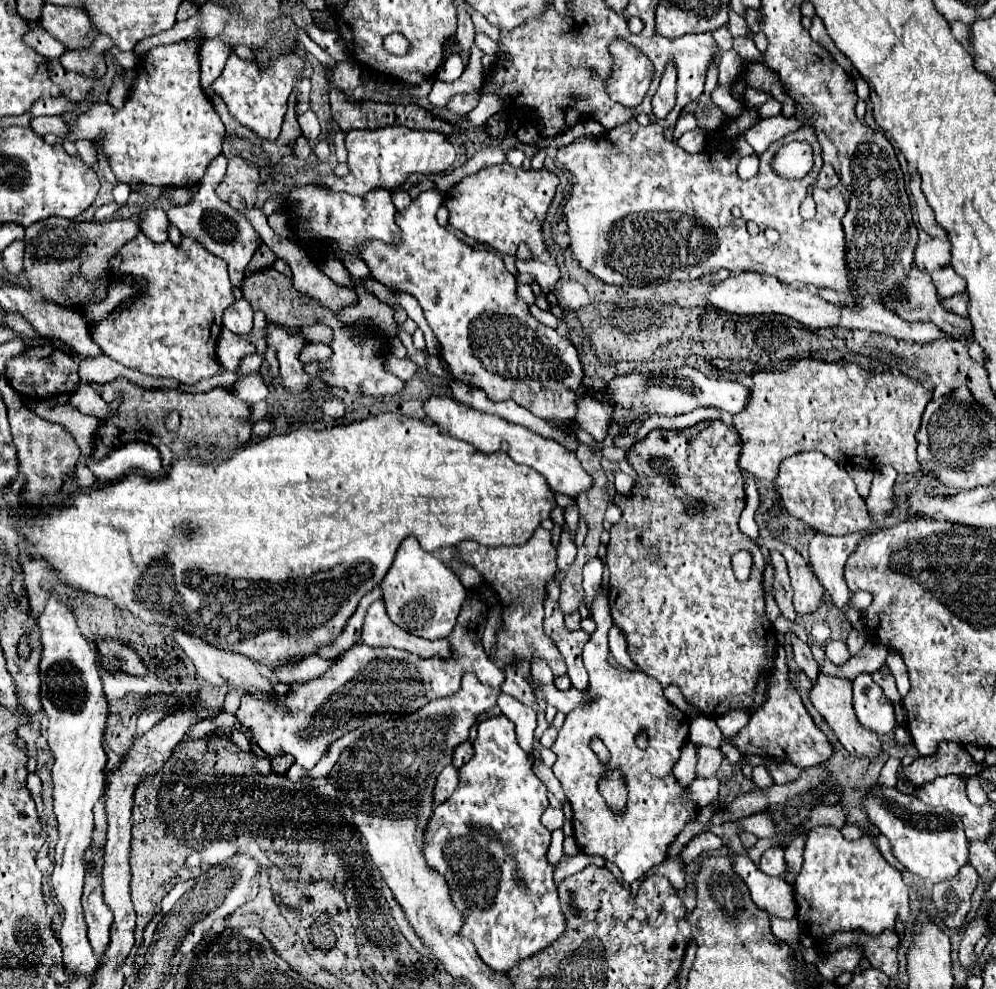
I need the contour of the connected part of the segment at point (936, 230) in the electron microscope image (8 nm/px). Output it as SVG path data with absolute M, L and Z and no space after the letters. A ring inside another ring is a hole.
M911 168L911 192L913 192L913 198L915 198L915 206L917 206L917 216L919 216L919 226L933 238L941 238L941 240L949 240L949 234L937 224L935 220L935 214L933 214L933 208L927 204L927 198L921 190L921 176L917 170Z

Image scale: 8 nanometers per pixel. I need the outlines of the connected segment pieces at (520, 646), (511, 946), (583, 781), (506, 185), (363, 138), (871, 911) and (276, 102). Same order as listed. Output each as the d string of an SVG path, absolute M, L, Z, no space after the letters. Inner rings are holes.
M539 528L531 536L531 540L525 546L499 546L499 548L487 548L477 546L475 542L461 542L457 546L445 546L439 550L443 564L451 566L455 560L461 564L473 566L485 582L491 582L491 588L497 592L503 610L501 610L501 624L495 634L495 642L491 648L491 656L495 656L497 666L513 666L513 662L525 658L543 658L549 668L553 670L553 676L565 676L567 666L565 660L555 646L555 642L545 634L543 630L543 600L547 596L547 582L557 572L557 548L551 542L551 532Z
M495 716L479 722L473 758L459 768L455 794L433 810L425 828L423 856L449 884L451 902L463 916L459 936L469 938L479 958L495 972L509 972L519 960L543 950L565 932L565 914L557 898L553 864L547 860L551 832L541 824L547 806L547 788L533 774L533 756L519 748L515 724L505 716Z
M589 560L583 568L583 590L585 590L585 602L591 604L591 612L593 612L593 620L597 624L595 632L591 634L589 642L583 648L583 664L589 672L589 688L587 692L591 694L591 700L587 706L575 708L573 712L567 714L555 744L551 746L551 750L557 756L557 762L553 764L553 772L559 778L563 792L573 808L573 829L575 840L579 844L579 848L585 854L593 854L593 856L601 856L603 860L613 862L621 872L625 882L633 882L639 876L643 876L649 868L661 864L667 856L667 846L675 840L675 836L679 834L679 830L695 816L697 808L691 802L681 802L679 794L683 792L683 788L679 788L675 784L675 776L673 776L673 766L675 766L675 756L679 756L681 746L687 742L689 736L689 718L675 708L673 704L669 704L663 696L663 688L661 684L657 684L653 678L649 678L647 674L639 672L639 670L625 670L625 668L617 668L611 666L607 662L609 656L609 646L607 646L607 634L613 626L611 614L609 614L609 602L607 602L607 594L601 590L601 572L603 572L603 562L601 560ZM637 732L647 734L647 748L641 750L635 744ZM593 736L599 736L605 746L611 752L611 760L607 764L601 764L597 754L589 748L589 742ZM607 770L623 770L625 772L625 786L627 786L627 806L623 812L615 812L613 808L607 806L603 796L599 794L599 782L603 778L603 774Z
M503 162L495 166L485 166L479 172L465 176L445 194L443 204L449 208L449 224L503 254L515 256L519 244L527 242L533 258L517 260L517 270L535 276L539 286L545 292L551 292L555 288L555 282L559 280L559 268L557 262L547 254L547 248L543 244L541 222L545 220L557 186L557 176L545 168L523 170L511 166L509 162Z
M385 126L377 130L351 130L345 138L349 150L349 176L325 176L319 180L331 190L345 190L351 194L365 194L371 188L401 188L411 174L443 174L455 162L455 148L441 132L411 130L405 126Z
M817 826L809 832L803 852L803 866L795 882L795 902L797 902L797 920L805 934L819 940L835 930L853 930L861 928L869 934L879 934L885 928L893 928L895 920L907 920L909 916L909 888L905 886L901 873L891 864L883 864L883 856L869 838L845 840L841 832L833 826Z
M231 52L221 76L213 82L213 90L217 96L223 98L229 114L237 118L245 128L253 130L259 138L277 142L287 112L287 100L297 80L303 78L303 72L305 58L299 54L279 54L273 56L267 66L263 66L255 60L241 60L235 52Z

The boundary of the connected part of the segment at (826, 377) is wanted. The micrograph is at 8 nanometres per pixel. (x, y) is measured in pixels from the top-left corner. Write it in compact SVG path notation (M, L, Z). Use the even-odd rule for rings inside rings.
M805 358L805 360L799 360L797 364L793 364L791 368L783 370L783 372L765 372L765 370L755 372L755 374L753 374L753 388L751 388L749 406L747 406L741 414L735 414L735 416L733 416L733 426L737 428L737 432L739 432L739 436L741 436L741 442L743 442L739 466L741 466L741 470L747 470L747 472L751 472L751 474L757 476L757 478L769 478L769 480L773 480L773 478L777 478L777 474L779 474L779 464L781 464L785 458L789 458L789 456L793 456L793 454L799 454L799 452L817 450L817 452L821 452L821 454L837 460L837 462L843 464L843 466L845 466L845 464L857 464L857 466L863 466L863 468L867 468L867 470L877 470L877 468L889 464L889 466L893 466L899 474L915 474L915 472L925 472L925 474L927 474L927 470L923 470L921 464L917 462L917 452L915 452L915 450L917 450L917 440L915 440L915 432L917 432L917 428L919 428L919 424L921 424L921 416L923 416L923 410L925 410L925 406L927 406L929 400L931 400L931 392L925 390L919 382L915 382L915 380L911 380L911 378L905 378L903 374L901 374L901 376L893 376L891 372L875 374L875 372L865 370L865 368L859 368L859 366L855 366L855 364L847 364L847 362L843 362L843 360L841 360L841 362L817 362L817 360Z

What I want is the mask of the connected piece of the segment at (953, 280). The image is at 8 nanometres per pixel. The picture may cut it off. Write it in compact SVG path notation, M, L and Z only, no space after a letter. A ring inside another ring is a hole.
M943 266L943 268L933 270L931 280L933 280L933 284L937 288L937 294L941 298L949 298L949 296L965 290L965 280L961 276L957 276L951 266Z

